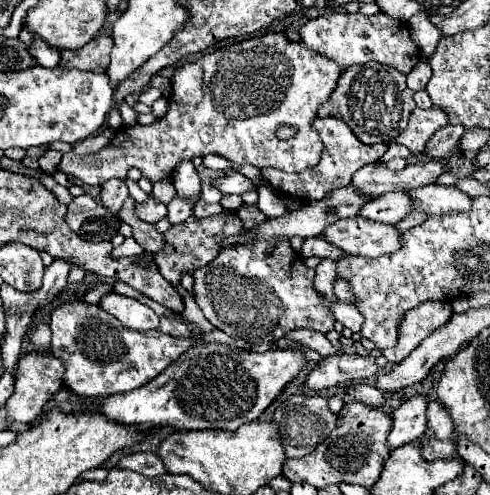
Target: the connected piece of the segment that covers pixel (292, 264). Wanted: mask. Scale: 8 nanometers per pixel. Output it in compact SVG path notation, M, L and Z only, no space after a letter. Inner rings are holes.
M254 238L254 242L238 242L230 250L220 252L208 266L194 272L194 298L202 308L206 320L236 338L250 344L272 344L286 336L290 330L310 328L316 332L330 332L334 328L334 314L330 306L334 304L314 288L314 268L306 268L304 256L292 250L288 238Z

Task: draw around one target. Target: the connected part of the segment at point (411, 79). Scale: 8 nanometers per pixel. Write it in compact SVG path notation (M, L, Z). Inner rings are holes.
M422 58L422 60L414 66L414 70L408 74L408 84L422 84L422 86L424 86L424 84L428 84L430 76L432 76L430 64L428 64L426 58Z

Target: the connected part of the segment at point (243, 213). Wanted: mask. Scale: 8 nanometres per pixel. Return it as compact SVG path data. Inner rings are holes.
M242 204L242 206L238 208L236 214L238 214L240 220L242 220L242 234L254 230L254 226L262 224L264 220L268 220L268 218L258 210L256 204L254 204L254 206L250 206L250 204Z

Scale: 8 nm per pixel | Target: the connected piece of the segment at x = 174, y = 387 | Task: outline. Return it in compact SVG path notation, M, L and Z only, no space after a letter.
M206 344L188 350L178 362L170 364L160 376L146 386L126 394L114 394L106 398L80 398L74 392L62 388L54 398L54 406L76 412L90 408L90 402L98 402L98 408L110 418L130 426L172 426L176 430L238 430L242 424L256 420L276 396L300 374L308 364L308 358L294 350L276 352L242 352L238 348Z

